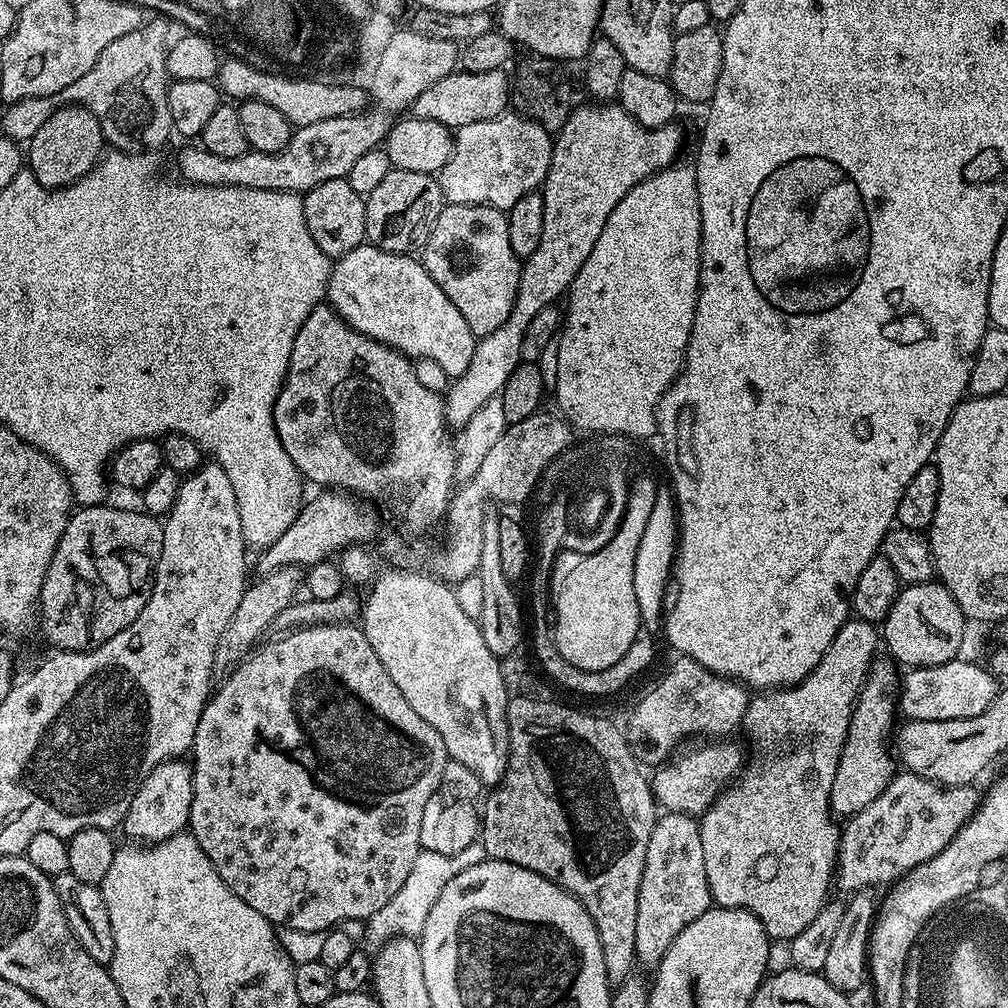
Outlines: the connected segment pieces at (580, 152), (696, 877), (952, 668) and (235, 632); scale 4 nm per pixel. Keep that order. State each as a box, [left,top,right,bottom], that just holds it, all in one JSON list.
[[444,103,680,429],[634,812,713,966],[898,658,998,722],[214,564,302,674]]

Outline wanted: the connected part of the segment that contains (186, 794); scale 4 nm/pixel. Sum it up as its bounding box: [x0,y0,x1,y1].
[122,758,193,845]

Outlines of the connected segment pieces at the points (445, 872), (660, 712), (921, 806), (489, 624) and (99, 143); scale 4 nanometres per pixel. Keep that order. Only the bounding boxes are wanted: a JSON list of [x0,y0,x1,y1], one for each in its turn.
[[366,842,485,946],[626,654,750,766],[835,771,982,894],[477,510,524,658],[26,104,106,188]]

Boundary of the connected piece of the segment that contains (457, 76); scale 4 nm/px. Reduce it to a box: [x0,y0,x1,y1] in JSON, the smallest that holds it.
[410,69,510,130]

